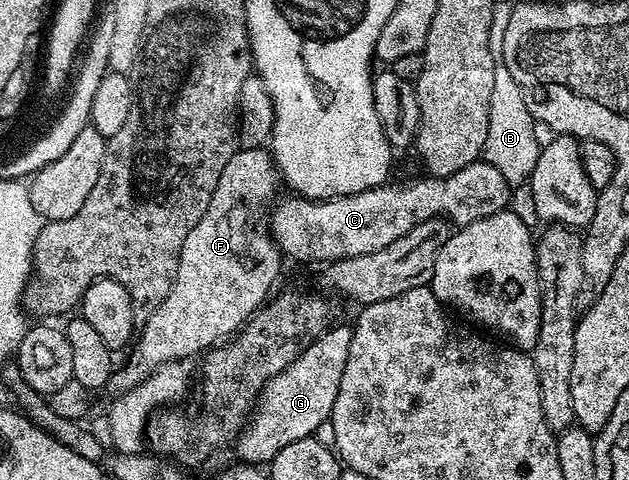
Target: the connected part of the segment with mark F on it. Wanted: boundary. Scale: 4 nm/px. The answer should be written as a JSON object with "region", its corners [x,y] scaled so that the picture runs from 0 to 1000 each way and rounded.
{"region":[[[380,306],[369,329],[362,329],[362,346],[356,346],[356,363],[350,363],[343,396],[337,396],[337,421],[331,421],[331,438],[324,438],[318,463],[312,463],[312,471],[299,479],[299,496],[293,496],[293,521],[286,521],[286,554],[280,554],[280,579],[273,588],[273,604],[267,604],[267,621],[261,621],[261,629],[254,629],[232,673],[224,677],[223,698],[210,717],[213,735],[207,742],[207,758],[196,767],[192,760],[175,781],[173,815],[178,813],[181,821],[203,817],[219,798],[229,796],[254,760],[275,750],[296,754],[300,742],[313,744],[326,735],[348,713],[370,702],[424,631],[431,615],[429,598],[440,588],[448,567],[452,535],[428,481],[410,483],[410,473],[415,467],[418,473],[420,444],[431,419],[444,406],[442,383],[445,392],[436,327],[421,306]]]}

